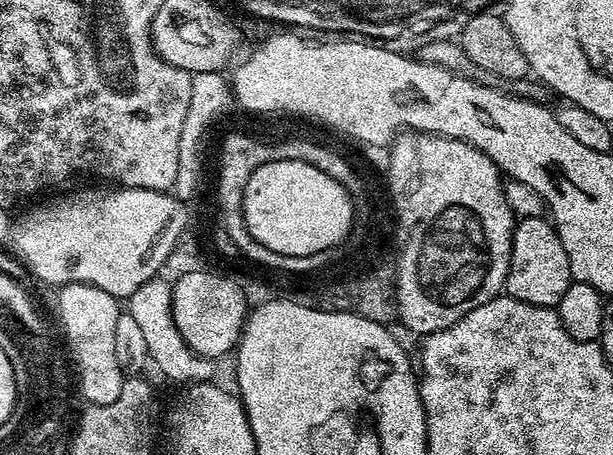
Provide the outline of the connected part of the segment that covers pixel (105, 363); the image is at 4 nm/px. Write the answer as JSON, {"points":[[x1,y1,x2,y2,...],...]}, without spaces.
{"points":[[92,284,62,285,58,289,57,296,67,296,67,302,57,306,69,306,69,308,57,308,57,318,64,334,67,335,67,344,71,347,75,368,79,371,77,386,85,386,85,394,89,394,86,403,108,404,115,401,117,394,121,394,121,386,125,379,125,373,119,369,119,356,115,353,115,335,119,332,120,301]]}

